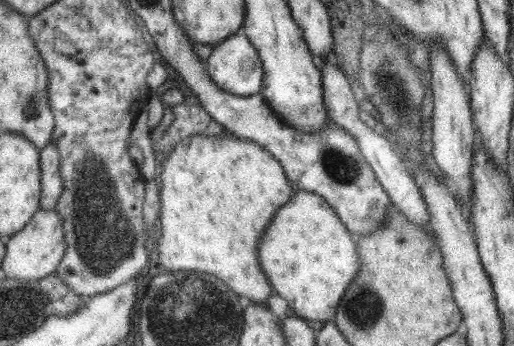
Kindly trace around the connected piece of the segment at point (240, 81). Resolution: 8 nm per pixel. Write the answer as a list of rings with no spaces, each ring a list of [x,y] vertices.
[[[236,32],[213,46],[205,66],[211,80],[231,94],[244,97],[260,92],[262,74],[264,73],[262,64],[257,51],[254,46],[251,46],[244,33]]]

